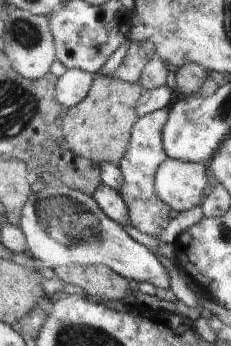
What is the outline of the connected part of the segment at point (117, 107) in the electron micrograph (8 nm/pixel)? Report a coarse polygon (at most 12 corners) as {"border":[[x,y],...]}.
{"border":[[95,74],[64,133],[78,154],[121,166],[145,87]]}

